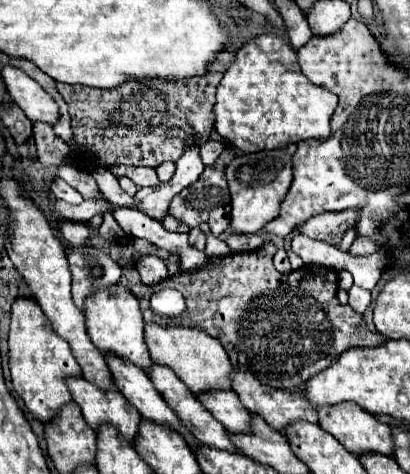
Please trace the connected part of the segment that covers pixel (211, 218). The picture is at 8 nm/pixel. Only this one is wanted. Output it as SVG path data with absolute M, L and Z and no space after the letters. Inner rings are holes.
M225 148L221 152L221 156L217 158L217 162L213 166L207 166L193 186L189 186L173 196L173 200L169 204L169 214L189 228L209 224L213 236L219 236L221 232L225 232L229 228L229 188L225 182L225 166L233 158L235 158L235 152L231 148Z

